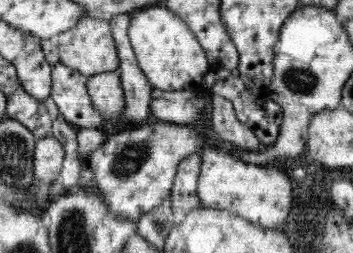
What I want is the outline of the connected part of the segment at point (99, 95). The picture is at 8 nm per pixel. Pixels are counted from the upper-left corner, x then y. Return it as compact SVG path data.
M114 71L89 76L87 92L94 108L106 116L108 125L116 125L123 109L123 89L118 75Z

